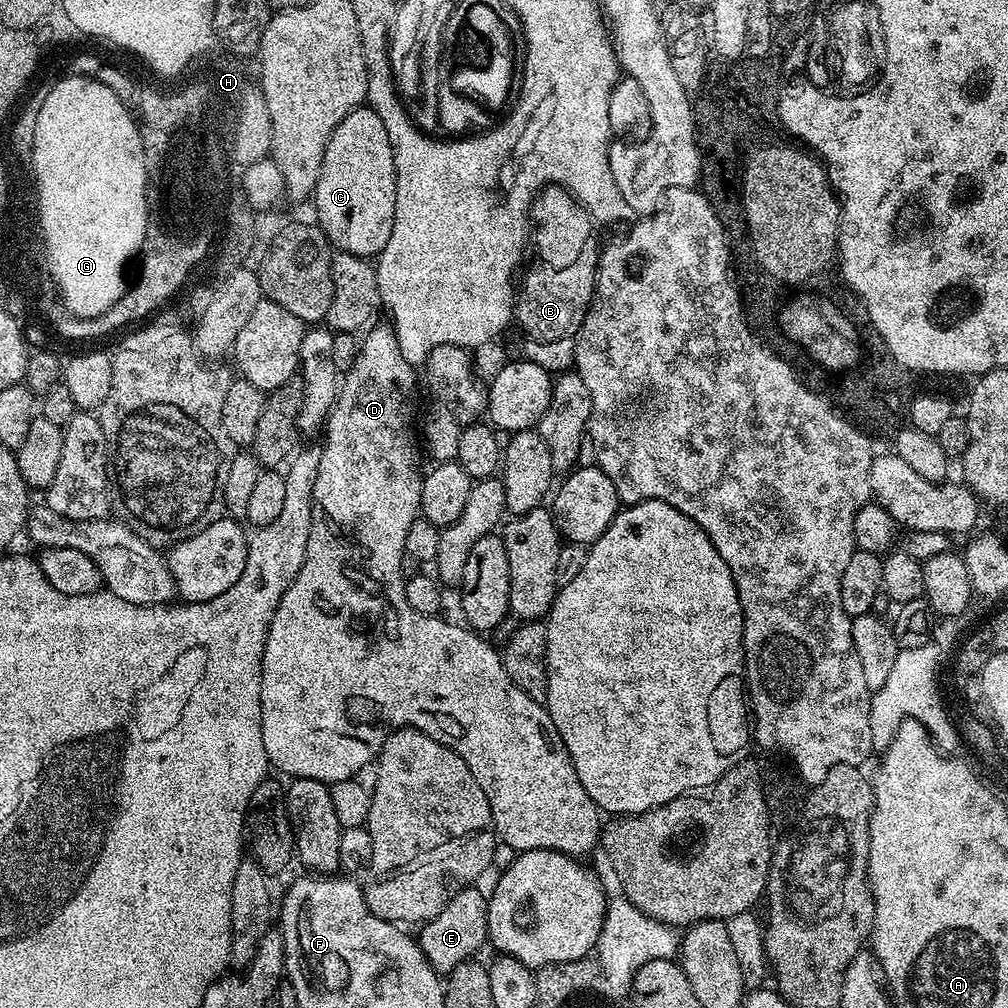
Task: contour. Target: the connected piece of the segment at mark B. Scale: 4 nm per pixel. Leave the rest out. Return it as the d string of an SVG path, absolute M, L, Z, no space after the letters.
M584 245L570 266L539 266L526 273L514 296L514 320L517 325L520 323L521 330L525 332L523 335L534 340L575 337L592 305L598 264L599 254Z

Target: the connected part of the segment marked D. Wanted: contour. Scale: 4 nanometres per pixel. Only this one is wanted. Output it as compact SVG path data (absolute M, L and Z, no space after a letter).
M373 323L363 333L358 358L354 358L354 366L350 366L350 370L343 373L340 391L336 394L336 404L328 413L326 427L322 432L324 444L322 443L320 448L320 461L312 487L312 521L310 522L310 538L306 542L306 558L298 574L290 582L286 594L282 594L266 638L262 658L260 709L262 710L262 746L268 755L268 763L275 771L277 768L278 771L285 772L288 778L297 776L314 778L331 786L340 780L359 777L361 775L359 772L368 763L369 767L379 757L380 747L384 745L384 739L387 738L390 730L411 726L417 728L422 734L442 742L450 750L454 750L458 758L462 758L462 762L470 766L470 774L474 774L478 786L482 786L482 794L486 794L490 802L492 825L496 828L496 835L503 843L505 840L513 848L513 853L549 848L567 856L584 858L587 852L592 852L595 848L597 851L598 841L602 836L602 813L590 798L590 794L582 790L582 782L578 782L578 774L574 770L572 760L568 757L566 746L550 718L547 707L541 701L530 698L525 692L518 690L514 682L510 682L510 674L506 674L504 669L503 655L491 639L485 638L481 633L463 623L451 624L448 620L440 620L439 615L418 614L418 610L414 610L414 606L406 602L404 547L406 534L410 530L410 522L414 522L421 515L420 495L424 485L422 472L416 469L420 464L422 448L418 443L417 425L416 428L412 425L412 415L416 412L417 369L410 362L406 362L402 354L402 346L398 346L398 338L391 323L375 324Z

